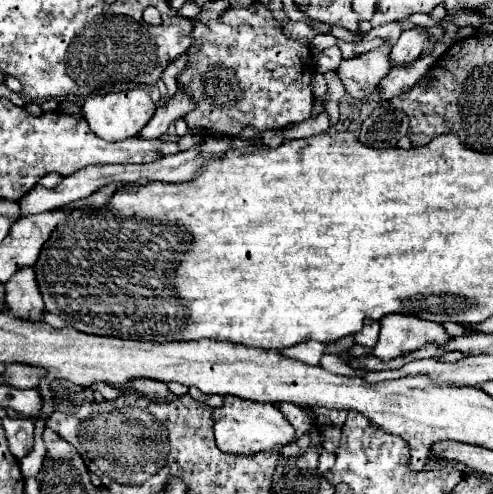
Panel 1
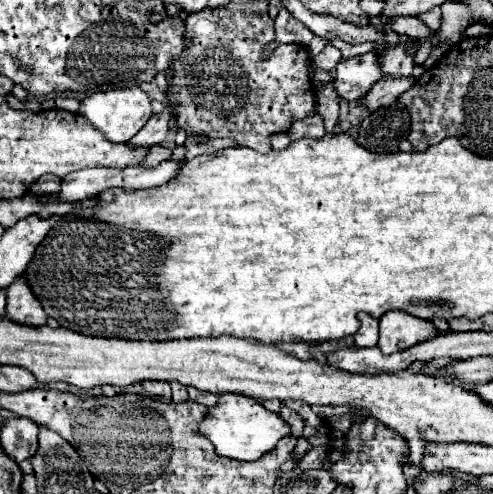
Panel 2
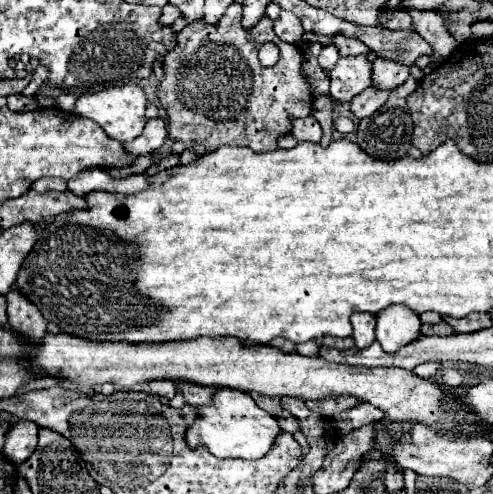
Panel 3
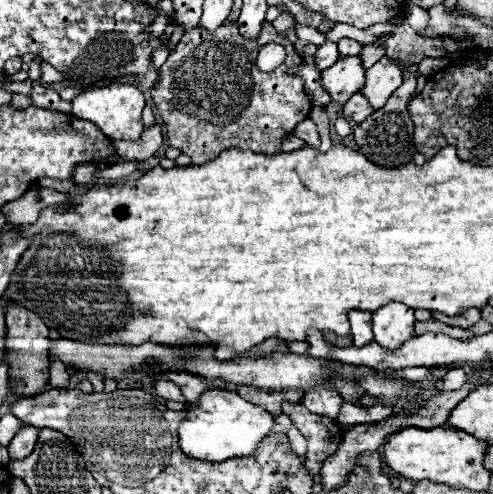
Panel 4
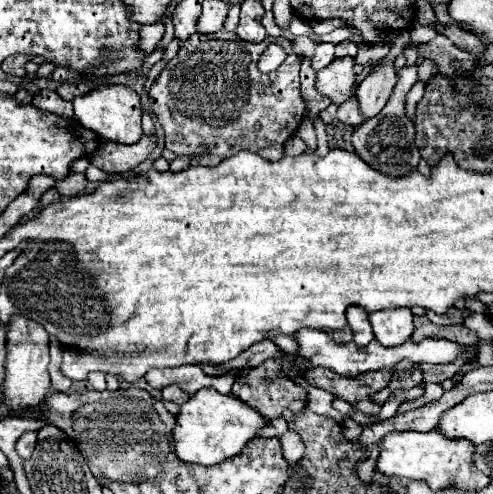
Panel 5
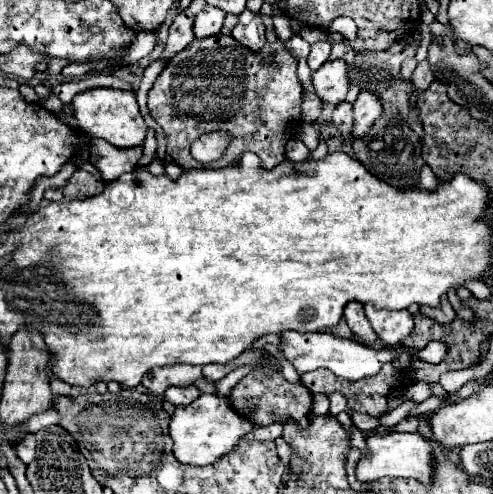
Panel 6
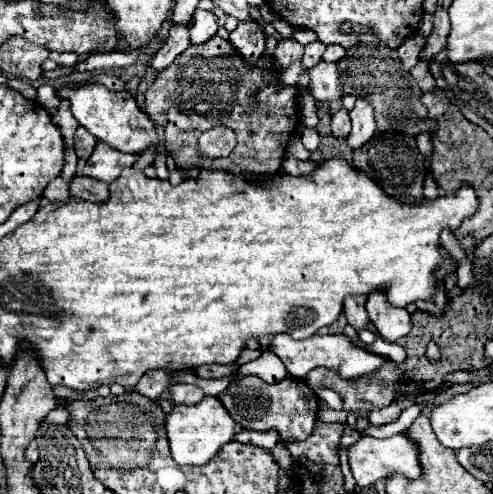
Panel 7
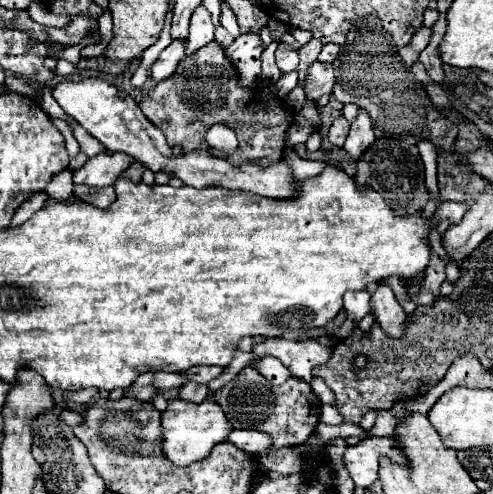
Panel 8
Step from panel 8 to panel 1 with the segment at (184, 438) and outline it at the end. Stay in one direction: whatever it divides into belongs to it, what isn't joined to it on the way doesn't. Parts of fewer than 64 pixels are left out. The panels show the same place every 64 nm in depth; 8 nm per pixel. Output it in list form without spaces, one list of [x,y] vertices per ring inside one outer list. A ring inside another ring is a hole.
[[[224,396],[224,406],[216,408],[214,414],[214,438],[220,450],[232,454],[256,454],[274,450],[294,442],[294,428],[282,416],[274,404],[252,404],[252,400],[240,400],[236,396]]]

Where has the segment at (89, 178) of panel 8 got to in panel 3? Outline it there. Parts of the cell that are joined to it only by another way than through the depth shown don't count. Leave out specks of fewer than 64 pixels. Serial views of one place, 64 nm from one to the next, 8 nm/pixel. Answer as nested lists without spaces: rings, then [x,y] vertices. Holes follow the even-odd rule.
[[[160,116],[158,118],[150,118],[146,122],[142,134],[138,138],[134,138],[132,142],[124,144],[124,148],[128,152],[134,152],[134,156],[142,156],[142,154],[158,150],[166,142],[166,136],[168,136],[168,130],[166,130],[164,120]]]

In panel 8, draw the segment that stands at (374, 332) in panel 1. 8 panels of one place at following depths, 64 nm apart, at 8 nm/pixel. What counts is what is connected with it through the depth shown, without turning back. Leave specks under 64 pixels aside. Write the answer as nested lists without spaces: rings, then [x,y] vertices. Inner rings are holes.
[[[346,292],[344,294],[344,310],[348,314],[348,320],[358,324],[366,314],[370,314],[370,294],[364,292]]]

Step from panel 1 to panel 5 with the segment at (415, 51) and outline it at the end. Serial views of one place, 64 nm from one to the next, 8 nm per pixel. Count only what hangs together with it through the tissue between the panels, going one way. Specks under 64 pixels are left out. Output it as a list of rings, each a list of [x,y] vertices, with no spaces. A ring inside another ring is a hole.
[[[394,34],[388,39],[394,39],[390,42],[389,54],[386,58],[382,58],[378,66],[372,68],[372,72],[360,82],[356,90],[356,96],[360,100],[360,110],[364,112],[366,118],[376,116],[376,112],[380,112],[386,106],[388,98],[392,96],[392,90],[398,82],[398,74],[394,67],[395,59],[411,42],[409,34]]]

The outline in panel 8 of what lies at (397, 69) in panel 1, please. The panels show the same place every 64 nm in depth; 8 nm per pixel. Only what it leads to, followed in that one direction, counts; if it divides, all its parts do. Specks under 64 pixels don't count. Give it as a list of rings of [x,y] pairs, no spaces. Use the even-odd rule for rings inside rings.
[[[340,116],[340,118],[336,118],[336,120],[332,122],[332,126],[330,126],[330,130],[328,130],[328,140],[330,140],[334,146],[344,146],[344,140],[346,140],[346,136],[348,136],[348,130],[350,130],[350,122],[348,122],[344,116]]]

